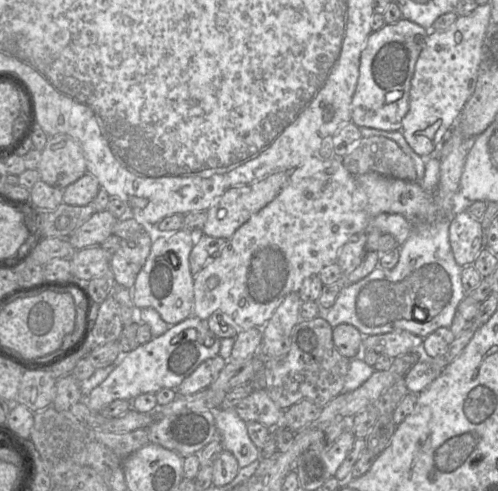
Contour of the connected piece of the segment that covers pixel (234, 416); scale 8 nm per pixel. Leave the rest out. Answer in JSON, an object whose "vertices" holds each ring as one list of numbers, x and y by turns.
{"vertices":[[234,408,212,409,217,431,225,450,230,451,243,468,260,459,259,449,248,435,247,423,242,420]]}

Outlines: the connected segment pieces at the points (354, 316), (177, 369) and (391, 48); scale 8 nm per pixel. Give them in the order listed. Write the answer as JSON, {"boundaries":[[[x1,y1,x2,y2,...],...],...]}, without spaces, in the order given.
{"boundaries":[[[450,219,435,223,418,223,413,226,406,241,398,246,399,261,392,269,383,269,380,264,365,278,358,282,345,284,335,303,327,310,321,310,321,316,332,328,340,324,350,324,365,336,408,331,426,338,440,327,452,325,457,307,467,296,462,285,462,268,455,261,450,241]],[[190,316,158,337,123,356,122,361,106,379,86,397,86,405,93,412,99,412,114,400,134,400,144,393,155,394,163,388,176,389,203,361,219,354,220,338,208,327,206,320]],[[405,18,372,31,361,52,351,122,358,127,401,131,402,120,409,110,411,79,428,33,424,27]]]}

